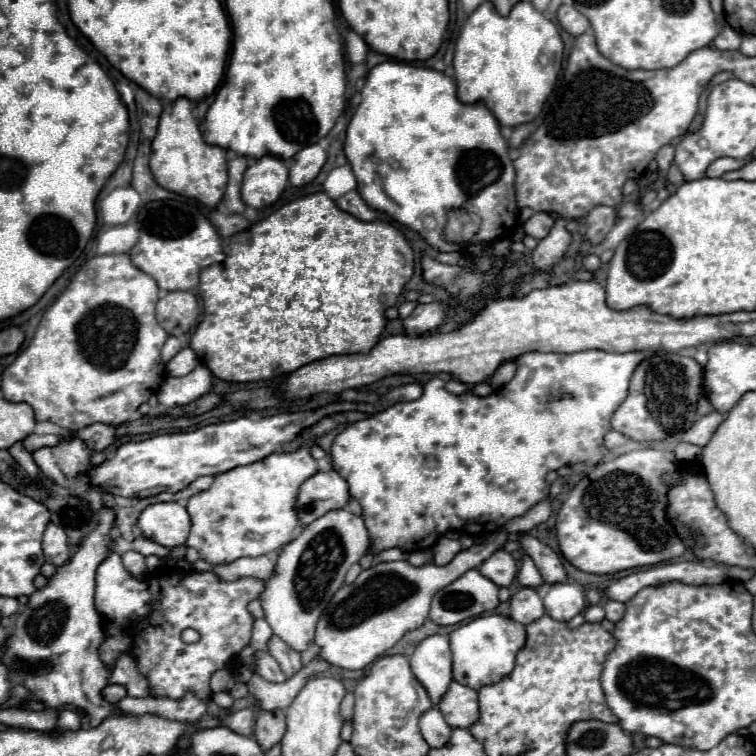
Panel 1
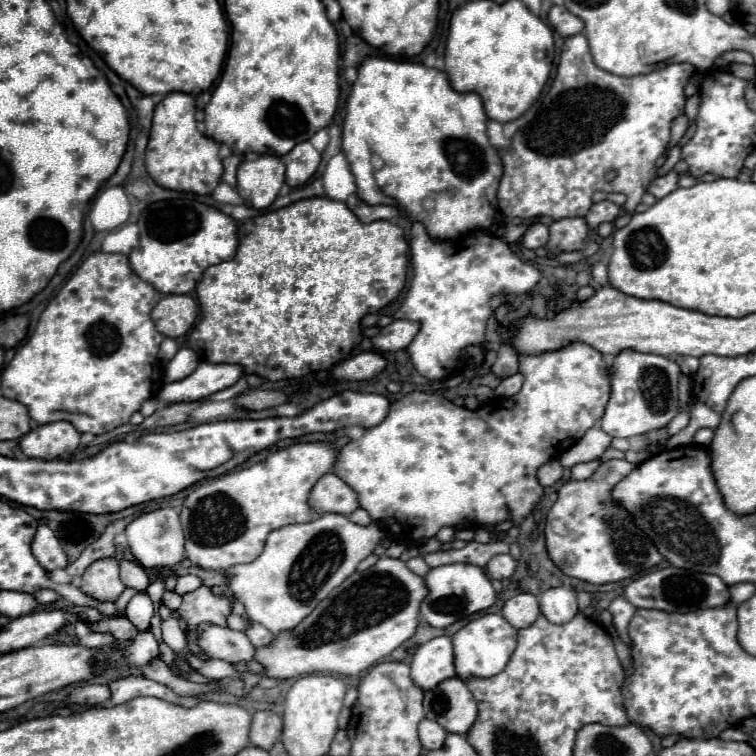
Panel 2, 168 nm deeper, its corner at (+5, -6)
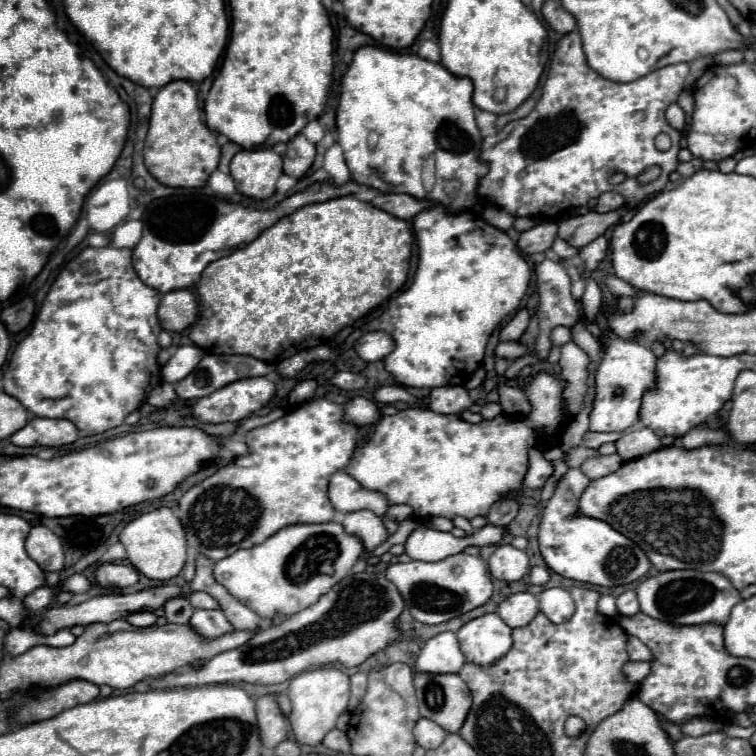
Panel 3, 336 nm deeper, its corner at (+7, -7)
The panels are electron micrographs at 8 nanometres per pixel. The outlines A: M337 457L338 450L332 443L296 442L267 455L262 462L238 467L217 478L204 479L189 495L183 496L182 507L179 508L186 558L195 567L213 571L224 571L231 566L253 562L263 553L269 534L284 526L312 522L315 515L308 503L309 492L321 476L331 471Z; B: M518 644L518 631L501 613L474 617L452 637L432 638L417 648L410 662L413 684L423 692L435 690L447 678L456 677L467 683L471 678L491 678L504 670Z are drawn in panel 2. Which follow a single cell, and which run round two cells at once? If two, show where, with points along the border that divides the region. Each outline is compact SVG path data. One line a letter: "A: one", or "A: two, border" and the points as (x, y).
A: one
B: two, border (452, 637), (453, 664), (456, 676)

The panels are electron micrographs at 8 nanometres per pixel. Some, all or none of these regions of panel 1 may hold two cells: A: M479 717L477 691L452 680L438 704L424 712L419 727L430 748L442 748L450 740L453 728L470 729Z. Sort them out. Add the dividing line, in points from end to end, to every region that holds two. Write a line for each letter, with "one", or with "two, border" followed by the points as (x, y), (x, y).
A: two, border (435, 705), (445, 722), (452, 729)

